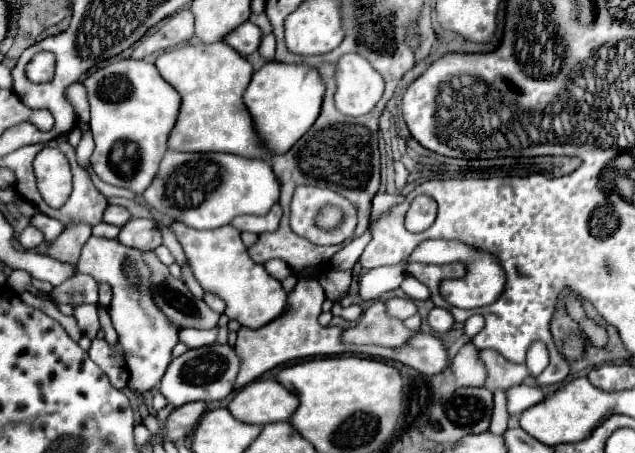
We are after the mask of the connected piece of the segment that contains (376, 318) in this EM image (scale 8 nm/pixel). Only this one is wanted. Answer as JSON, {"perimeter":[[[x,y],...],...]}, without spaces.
{"perimeter":[[[376,300],[360,318],[360,322],[342,334],[344,342],[352,344],[378,344],[388,348],[398,348],[410,340],[410,332],[402,320],[390,318],[384,312],[384,302]]]}

